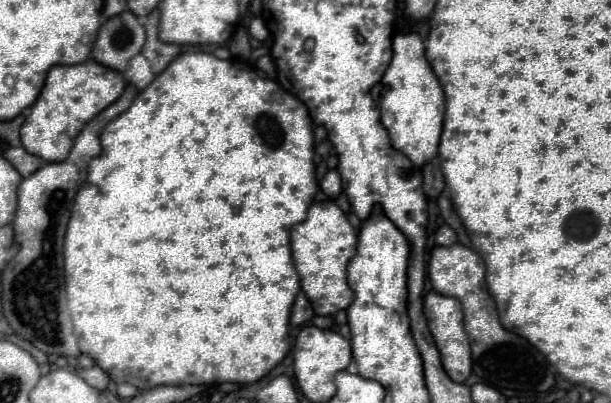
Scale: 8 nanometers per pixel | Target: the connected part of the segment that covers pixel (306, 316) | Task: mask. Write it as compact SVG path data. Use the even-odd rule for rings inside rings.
M303 292L297 294L295 304L293 304L293 312L291 312L291 324L293 326L303 326L313 318L313 308L311 302L307 300L307 296Z

